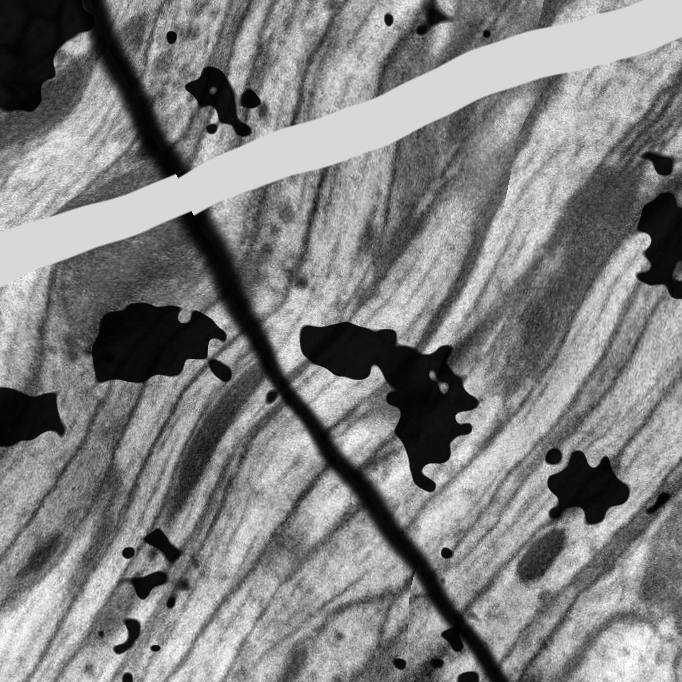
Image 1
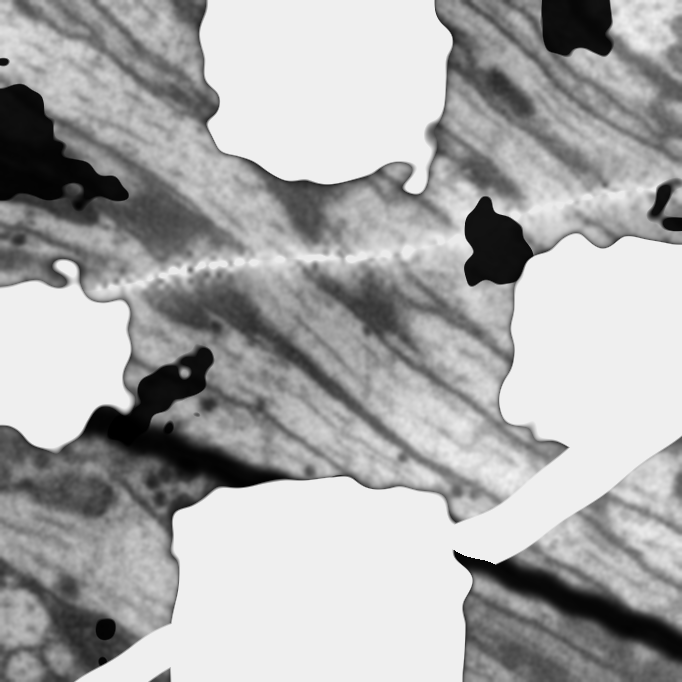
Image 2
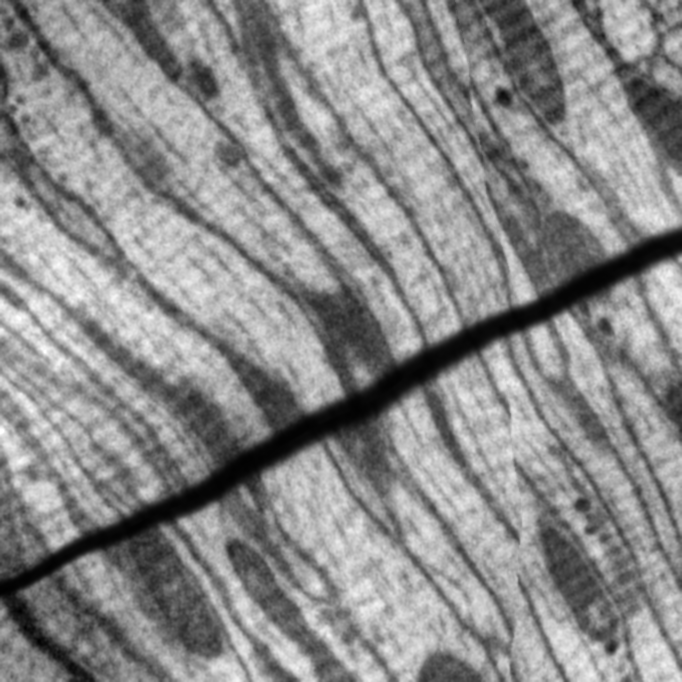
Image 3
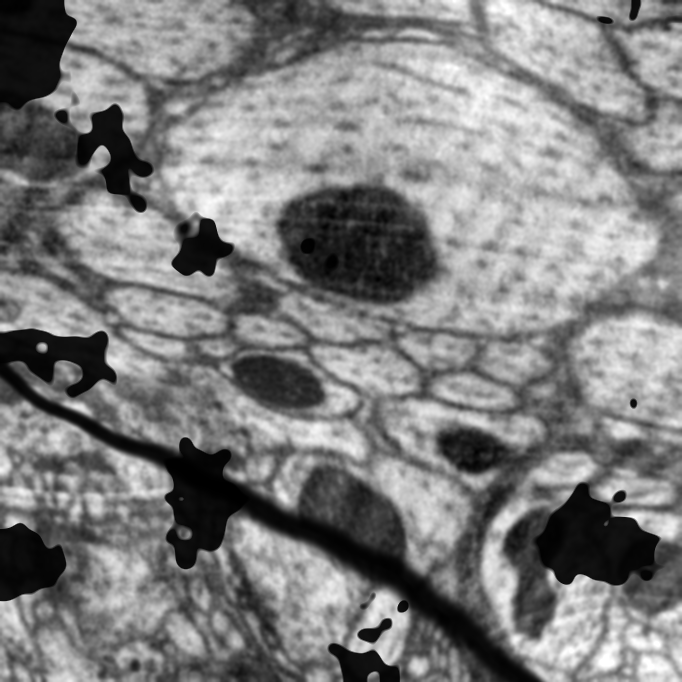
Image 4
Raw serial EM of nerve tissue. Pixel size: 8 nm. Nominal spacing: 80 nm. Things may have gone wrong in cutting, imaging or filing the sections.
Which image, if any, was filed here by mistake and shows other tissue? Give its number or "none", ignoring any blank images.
4

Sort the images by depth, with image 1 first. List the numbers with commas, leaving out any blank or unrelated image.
1, 2, 3

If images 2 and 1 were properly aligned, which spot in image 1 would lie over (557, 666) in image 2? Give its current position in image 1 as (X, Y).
(11, 579)

